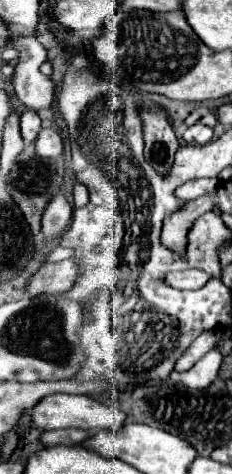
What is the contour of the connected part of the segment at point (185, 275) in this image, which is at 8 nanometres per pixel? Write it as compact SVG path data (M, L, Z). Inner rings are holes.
M183 270L167 274L167 282L177 290L197 290L209 282L209 274L201 270Z

